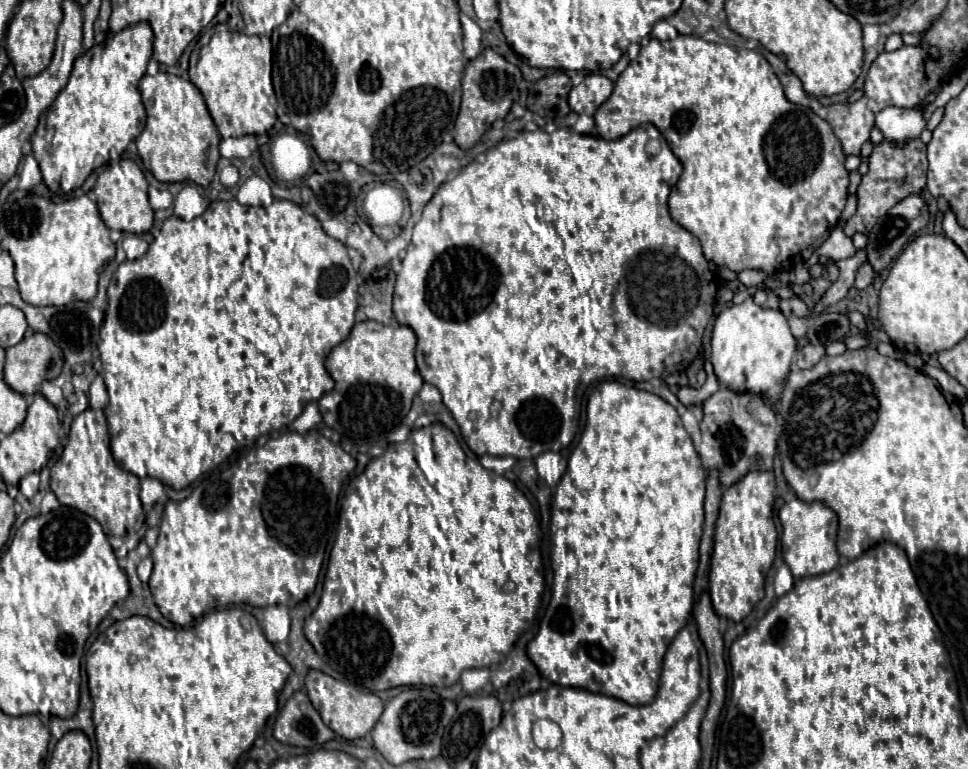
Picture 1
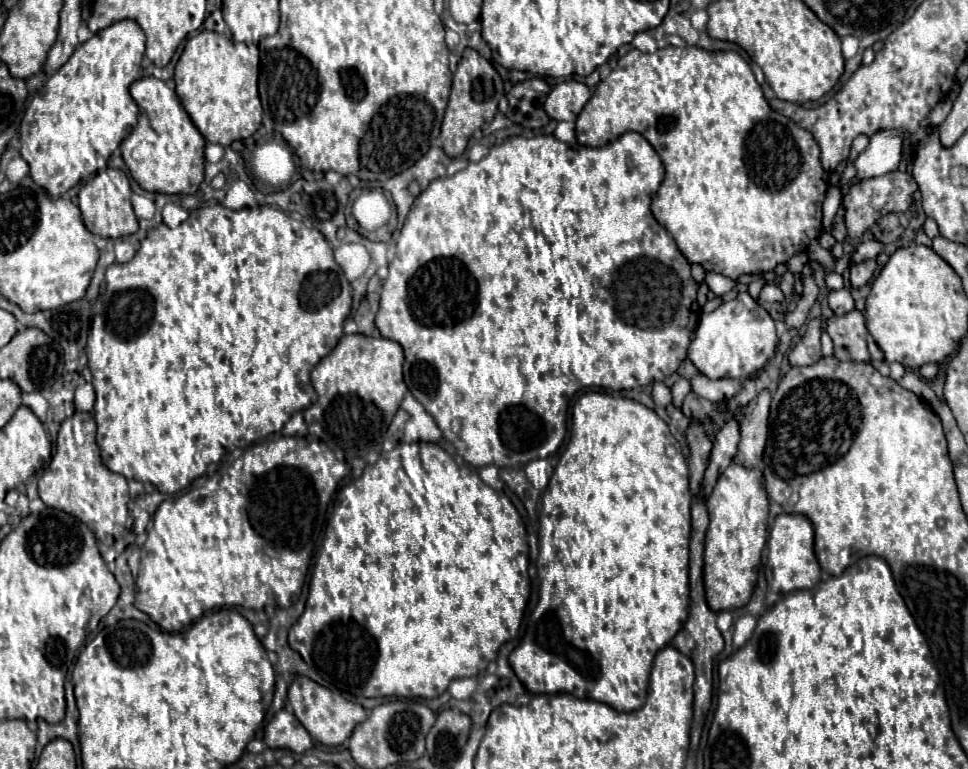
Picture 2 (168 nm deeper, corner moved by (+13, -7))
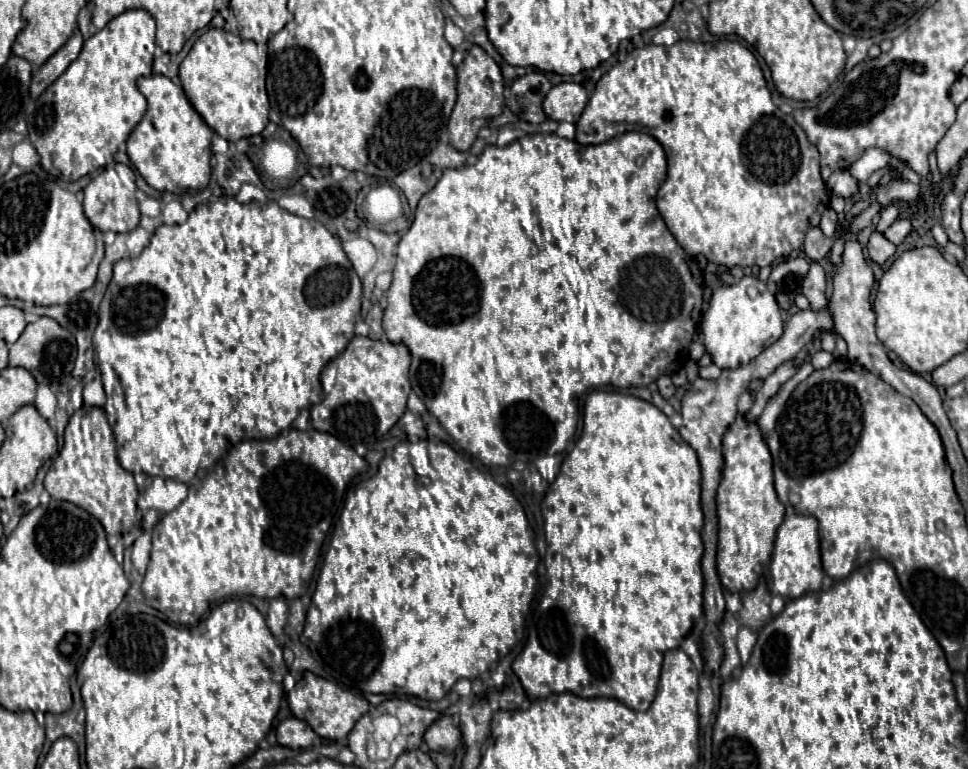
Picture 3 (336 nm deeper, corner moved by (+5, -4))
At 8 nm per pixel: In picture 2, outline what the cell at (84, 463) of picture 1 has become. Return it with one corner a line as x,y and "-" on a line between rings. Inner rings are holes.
77,412
61,424
57,436
57,452
39,480
39,498
49,508
63,510
85,522
89,530
93,530
93,534
97,536
105,560
111,564
127,546
125,534
131,528
133,519
127,507
130,500
128,480
111,472
103,464
95,434
97,434
97,424
91,414

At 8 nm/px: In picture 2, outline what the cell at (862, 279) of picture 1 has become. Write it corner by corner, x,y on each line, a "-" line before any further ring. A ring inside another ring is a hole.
863,260
859,264
851,264
851,276
849,276
851,286
859,288
859,286
867,284
869,278
873,276
873,272
875,272
875,266
877,266
875,260

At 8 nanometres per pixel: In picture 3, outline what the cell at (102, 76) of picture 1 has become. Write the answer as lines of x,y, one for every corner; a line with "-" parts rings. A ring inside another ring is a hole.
143,9
121,13
83,43
79,57
37,99
33,123
29,125
29,141
37,149
41,157
41,167
49,175
71,183
89,175
93,169
97,171
113,162
119,145
127,141
129,133
135,129
135,125
143,119
147,111
147,99
137,91
137,79
141,75
151,73
153,51
155,51
155,21

